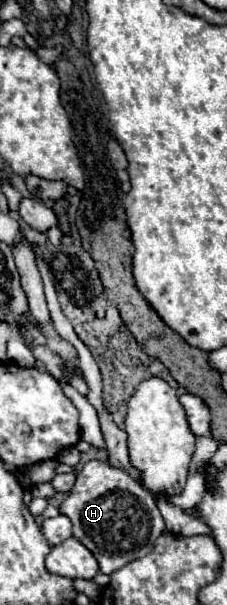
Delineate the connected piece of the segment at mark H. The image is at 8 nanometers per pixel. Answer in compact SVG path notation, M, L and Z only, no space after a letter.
M99 459L87 461L77 473L73 491L67 493L59 513L71 519L73 537L93 553L101 573L113 573L119 567L145 557L153 551L153 543L165 531L165 521L151 493L145 491L125 469Z

